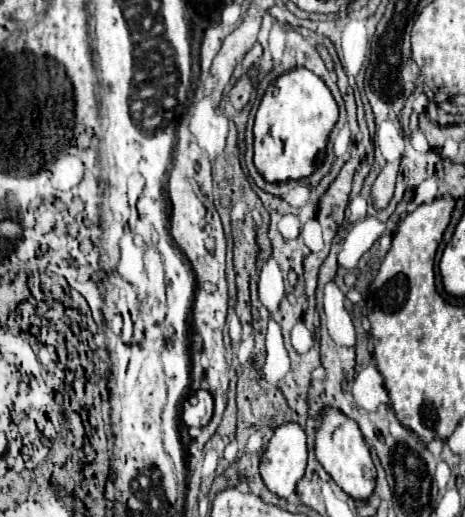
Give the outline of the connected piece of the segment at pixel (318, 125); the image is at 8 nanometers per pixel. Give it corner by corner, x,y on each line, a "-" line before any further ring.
294,68
282,74
266,90
254,122
254,164
262,178
270,184
282,184
312,176
326,152
336,122
338,104
316,74
306,68

